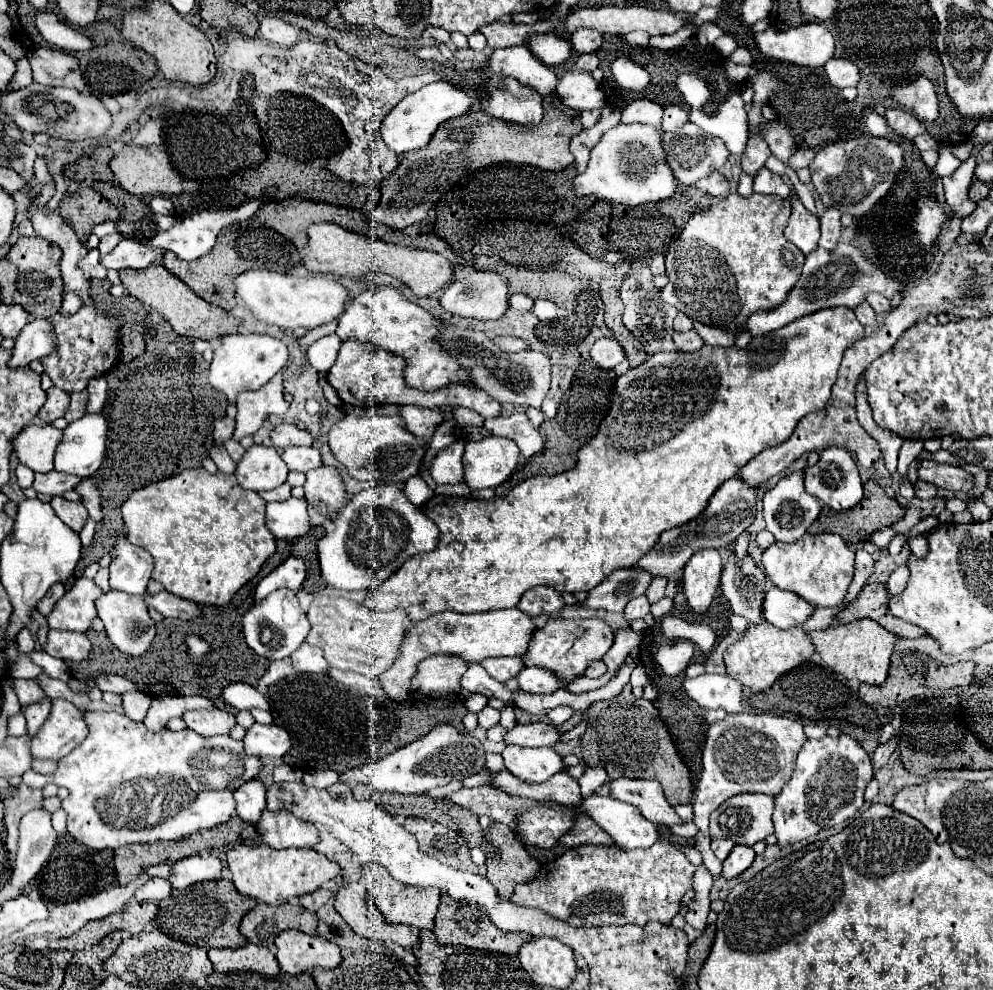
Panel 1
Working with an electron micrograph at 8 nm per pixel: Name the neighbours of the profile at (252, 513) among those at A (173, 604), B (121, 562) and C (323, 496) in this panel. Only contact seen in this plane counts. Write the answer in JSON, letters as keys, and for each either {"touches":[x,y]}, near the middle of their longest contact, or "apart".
{"A":{"touches":[183,597]},"B":{"touches":[144,550]},"C":"apart"}

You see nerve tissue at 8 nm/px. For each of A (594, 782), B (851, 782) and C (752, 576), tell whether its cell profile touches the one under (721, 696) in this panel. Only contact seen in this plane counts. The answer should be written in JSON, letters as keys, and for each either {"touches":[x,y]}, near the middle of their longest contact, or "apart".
{"A":"apart","B":"apart","C":"apart"}

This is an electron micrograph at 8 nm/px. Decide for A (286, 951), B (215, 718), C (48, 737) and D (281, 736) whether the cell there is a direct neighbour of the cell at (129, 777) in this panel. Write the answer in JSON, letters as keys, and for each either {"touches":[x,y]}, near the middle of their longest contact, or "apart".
{"A":"apart","B":{"touches":[206,735]},"C":{"touches":[83,738]},"D":{"touches":[249,754]}}

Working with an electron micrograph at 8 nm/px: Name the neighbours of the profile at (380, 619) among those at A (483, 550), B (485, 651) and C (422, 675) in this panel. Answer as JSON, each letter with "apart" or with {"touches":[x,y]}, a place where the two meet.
{"A":{"touches":[388,610]},"B":{"touches":[399,650]},"C":"apart"}

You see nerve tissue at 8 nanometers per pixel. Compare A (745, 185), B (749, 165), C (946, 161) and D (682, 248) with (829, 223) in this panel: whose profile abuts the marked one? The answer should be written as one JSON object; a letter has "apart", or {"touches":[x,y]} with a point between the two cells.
{"A":"apart","B":"apart","C":"apart","D":"apart"}

